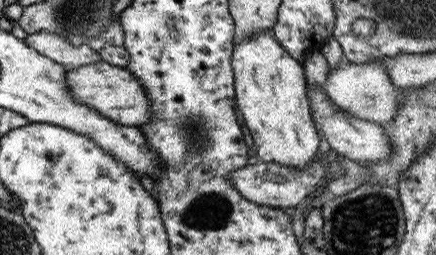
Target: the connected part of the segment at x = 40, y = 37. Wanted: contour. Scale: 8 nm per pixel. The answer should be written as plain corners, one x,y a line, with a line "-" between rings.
44,29
26,35
22,41
42,56
61,64
66,70
94,64
101,60
96,47
70,44
62,35

